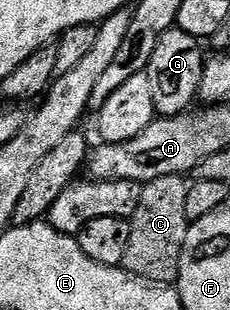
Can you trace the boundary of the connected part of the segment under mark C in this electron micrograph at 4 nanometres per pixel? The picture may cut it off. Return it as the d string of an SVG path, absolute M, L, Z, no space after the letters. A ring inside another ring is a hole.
M166 176L143 184L141 206L129 218L129 250L125 250L122 267L134 276L158 284L174 285L179 278L179 259L185 246L189 221L185 214L185 198L189 198L189 184L182 176Z

